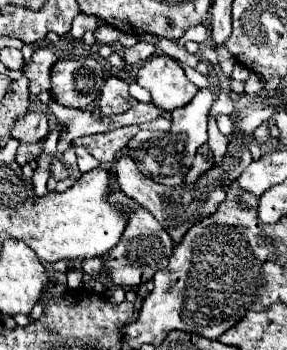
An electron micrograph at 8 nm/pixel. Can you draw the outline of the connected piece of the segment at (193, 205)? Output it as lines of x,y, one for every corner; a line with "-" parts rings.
234,128
234,132
228,136
228,150
226,150
222,162
220,164
214,164
194,184
186,184
186,186
162,186
162,184
156,184
154,180
146,178
138,170
138,166
134,164
134,160
130,156
122,156
116,162
118,184
120,184
120,188
122,188
122,192
126,196
130,196
132,200
136,200
142,208
146,208
164,226
164,230
170,234
170,238
174,242
180,242
182,236
186,234
186,230
190,226
194,226
194,222
200,222
202,218
208,218
210,214
214,214
214,210
218,210
220,202
226,198
228,186
234,184
236,178
244,172
244,168
252,162
248,144
250,144
250,136
244,138

